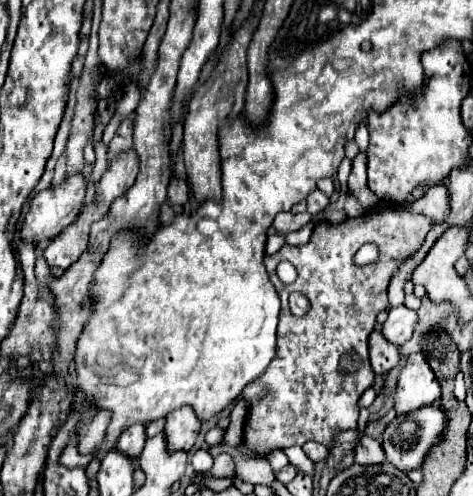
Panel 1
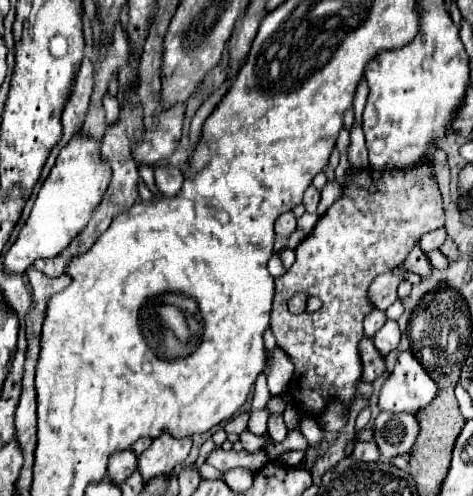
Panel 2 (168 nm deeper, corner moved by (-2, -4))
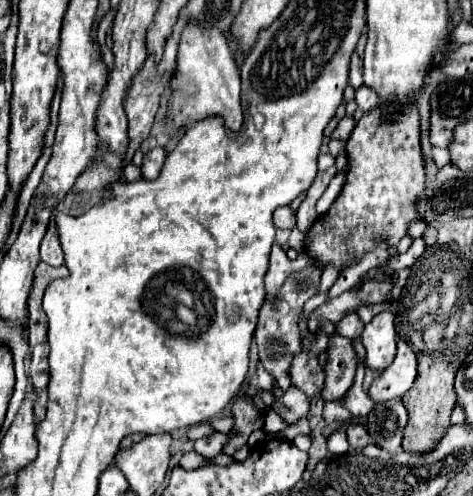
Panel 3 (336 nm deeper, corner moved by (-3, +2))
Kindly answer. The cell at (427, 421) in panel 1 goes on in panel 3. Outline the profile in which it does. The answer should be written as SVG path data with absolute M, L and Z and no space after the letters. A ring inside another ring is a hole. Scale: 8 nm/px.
M401 400L375 404L373 410L367 414L369 436L379 448L387 452L395 452L401 446L405 424L407 424L407 410Z

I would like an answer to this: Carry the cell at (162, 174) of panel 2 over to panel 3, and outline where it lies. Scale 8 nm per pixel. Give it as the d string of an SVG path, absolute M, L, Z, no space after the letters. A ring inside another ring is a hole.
M159 146L151 148L145 154L143 164L141 164L141 176L143 176L143 180L155 180L159 176L161 166L165 162L165 156L167 156L167 152L163 148L159 148Z

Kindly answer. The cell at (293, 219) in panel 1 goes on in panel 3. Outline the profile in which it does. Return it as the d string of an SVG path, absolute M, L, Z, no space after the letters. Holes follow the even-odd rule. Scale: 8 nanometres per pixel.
M281 206L273 214L273 224L277 228L293 228L295 226L295 212L289 206Z

